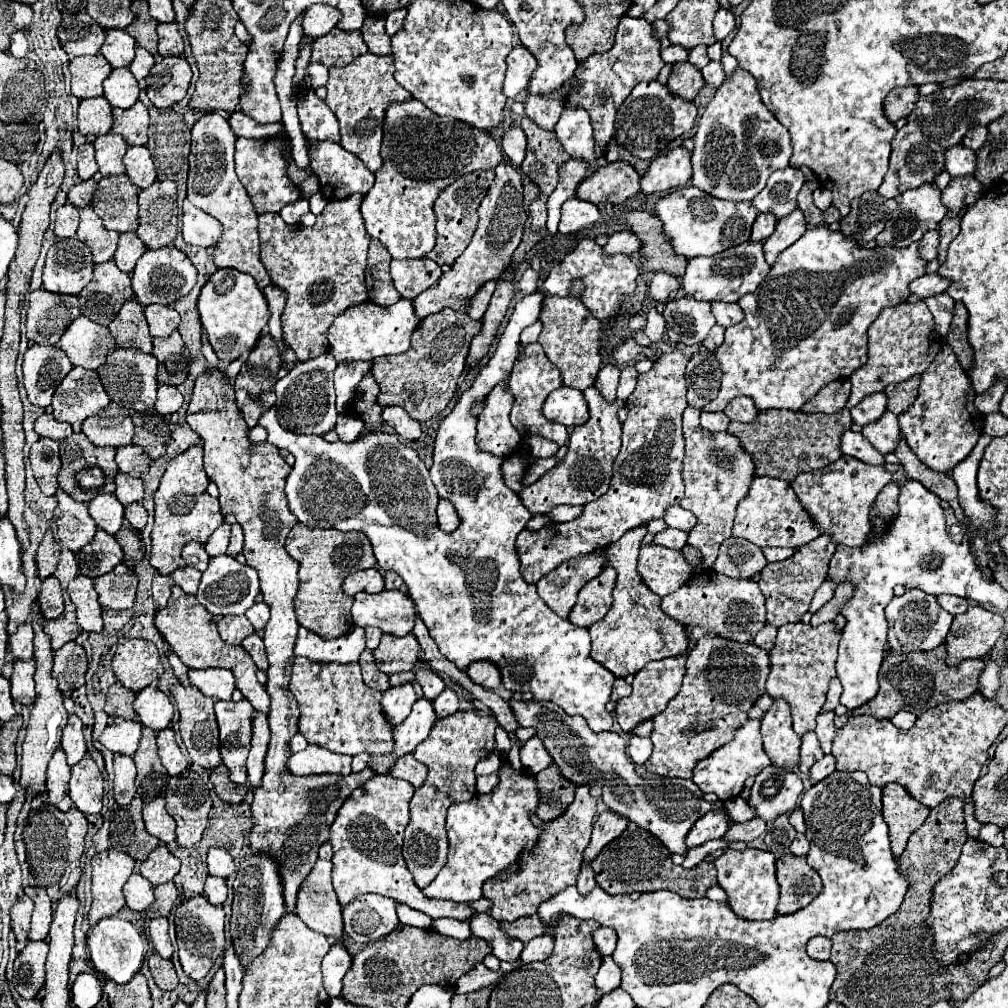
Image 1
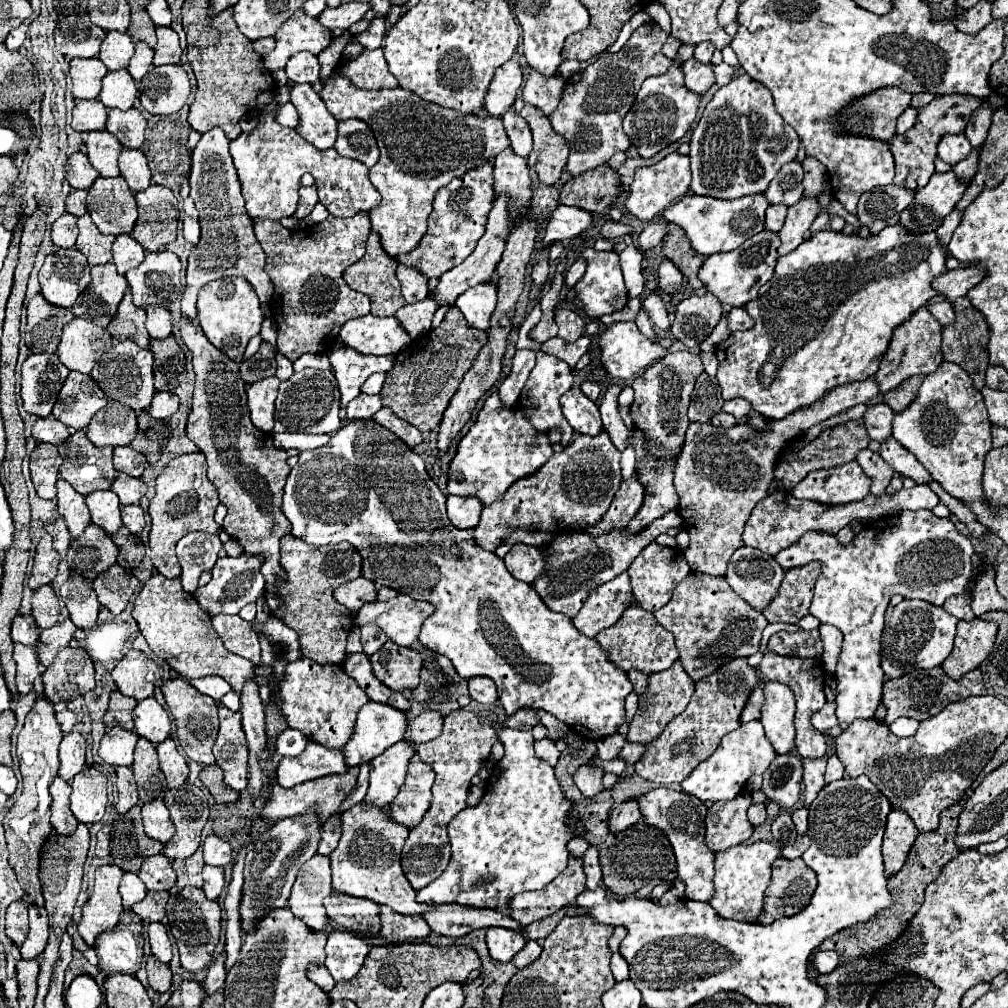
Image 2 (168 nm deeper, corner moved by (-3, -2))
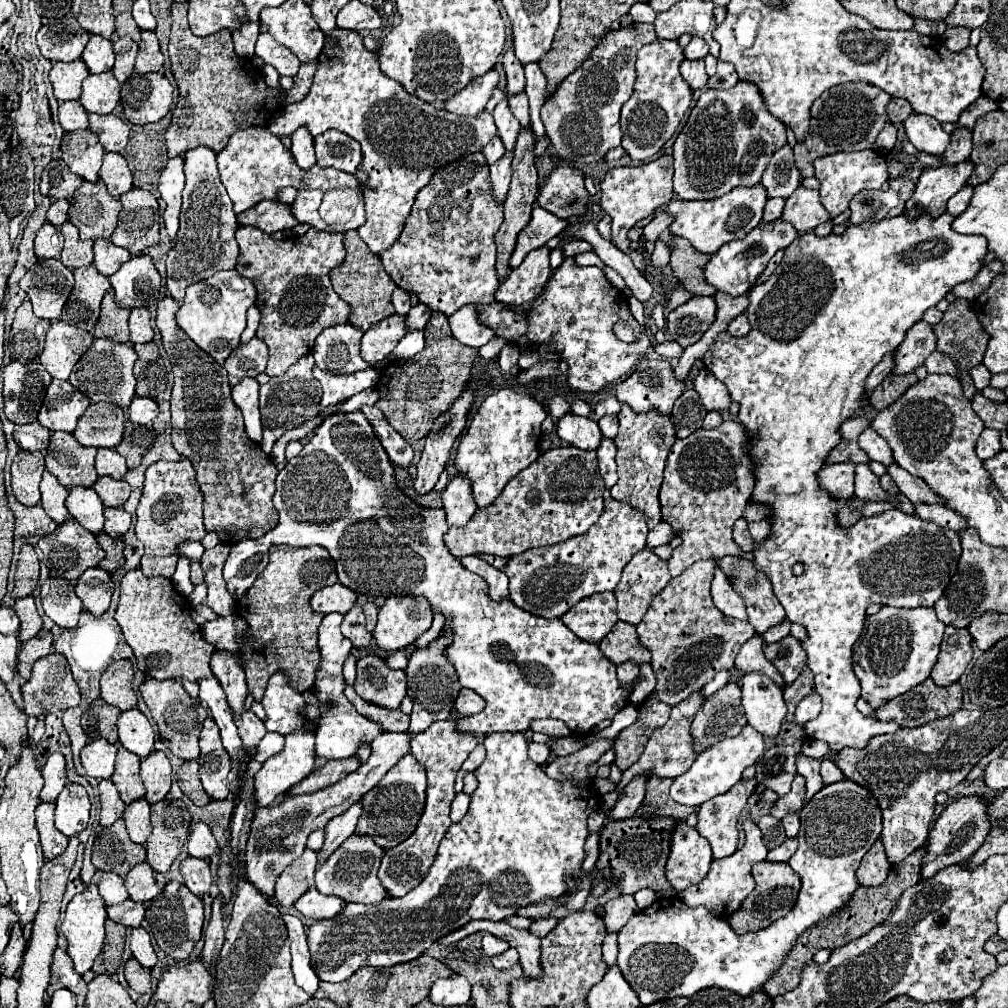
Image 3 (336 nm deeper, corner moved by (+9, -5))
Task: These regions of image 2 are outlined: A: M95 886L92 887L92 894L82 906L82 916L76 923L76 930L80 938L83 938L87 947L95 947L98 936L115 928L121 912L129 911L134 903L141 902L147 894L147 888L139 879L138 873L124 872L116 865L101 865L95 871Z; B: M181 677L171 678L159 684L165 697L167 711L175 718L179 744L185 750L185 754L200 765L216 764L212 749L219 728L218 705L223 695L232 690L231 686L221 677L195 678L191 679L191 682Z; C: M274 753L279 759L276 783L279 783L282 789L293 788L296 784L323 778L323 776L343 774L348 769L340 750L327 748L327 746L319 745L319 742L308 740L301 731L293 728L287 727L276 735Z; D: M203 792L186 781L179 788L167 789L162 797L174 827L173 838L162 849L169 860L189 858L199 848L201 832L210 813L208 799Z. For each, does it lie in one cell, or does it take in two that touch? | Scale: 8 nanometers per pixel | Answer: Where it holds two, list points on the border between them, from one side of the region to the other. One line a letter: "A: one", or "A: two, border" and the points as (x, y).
A: two, border (124, 872), (119, 879), (117, 891), (121, 899), (121, 907), (124, 910)
B: two, border (189, 683), (200, 693), (210, 696), (218, 704)
C: two, border (308, 740), (305, 747), (297, 755), (287, 755), (279, 759)
D: one

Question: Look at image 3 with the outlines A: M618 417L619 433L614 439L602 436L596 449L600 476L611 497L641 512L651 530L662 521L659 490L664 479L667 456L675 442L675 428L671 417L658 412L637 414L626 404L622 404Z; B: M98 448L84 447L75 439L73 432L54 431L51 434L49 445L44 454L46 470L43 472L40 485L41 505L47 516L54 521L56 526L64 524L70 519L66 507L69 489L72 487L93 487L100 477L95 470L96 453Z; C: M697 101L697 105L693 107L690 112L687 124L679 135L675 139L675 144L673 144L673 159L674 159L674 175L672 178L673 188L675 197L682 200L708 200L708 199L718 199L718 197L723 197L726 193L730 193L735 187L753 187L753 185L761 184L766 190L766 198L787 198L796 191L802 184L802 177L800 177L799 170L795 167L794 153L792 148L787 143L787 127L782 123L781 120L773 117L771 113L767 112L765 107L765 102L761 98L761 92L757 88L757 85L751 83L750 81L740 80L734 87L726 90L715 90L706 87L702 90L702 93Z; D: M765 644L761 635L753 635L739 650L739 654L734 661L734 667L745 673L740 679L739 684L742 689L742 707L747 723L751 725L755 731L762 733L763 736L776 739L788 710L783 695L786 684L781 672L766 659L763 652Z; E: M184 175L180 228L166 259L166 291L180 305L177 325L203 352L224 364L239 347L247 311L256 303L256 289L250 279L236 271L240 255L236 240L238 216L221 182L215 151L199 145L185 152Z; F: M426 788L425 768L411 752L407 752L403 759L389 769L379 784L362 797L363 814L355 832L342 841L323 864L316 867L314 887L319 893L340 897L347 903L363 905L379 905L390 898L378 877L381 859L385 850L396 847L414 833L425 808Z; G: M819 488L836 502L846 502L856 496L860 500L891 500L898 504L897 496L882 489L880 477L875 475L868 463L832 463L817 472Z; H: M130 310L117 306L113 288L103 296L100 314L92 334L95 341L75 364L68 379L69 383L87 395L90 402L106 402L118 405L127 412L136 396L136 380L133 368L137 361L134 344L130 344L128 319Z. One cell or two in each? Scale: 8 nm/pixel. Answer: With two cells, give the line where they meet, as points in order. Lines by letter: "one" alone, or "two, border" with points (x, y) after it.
A: two, border (614, 439), (617, 479), (610, 489)
B: two, border (45, 470), (48, 470), (68, 489)
C: two, border (787, 145), (785, 144), (779, 148), (770, 157), (762, 172), (760, 183)
D: two, border (745, 674), (751, 671), (760, 672), (768, 676), (782, 690)
E: two, border (235, 269), (222, 269), (203, 280), (194, 282), (185, 290), (181, 305)
F: two, border (354, 833), (370, 835), (384, 850)
G: two, border (855, 464), (853, 473), (854, 495)
H: two, border (95, 338), (110, 338), (117, 342), (129, 343)

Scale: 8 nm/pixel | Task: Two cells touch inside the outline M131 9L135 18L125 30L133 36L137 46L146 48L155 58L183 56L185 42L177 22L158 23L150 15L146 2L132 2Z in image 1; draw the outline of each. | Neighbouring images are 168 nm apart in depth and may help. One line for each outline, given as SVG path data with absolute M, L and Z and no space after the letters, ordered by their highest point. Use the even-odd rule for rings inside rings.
M132 2L131 9L135 18L125 30L133 36L137 46L146 48L156 58L158 56L158 22L150 15L149 5L146 2Z
M177 22L158 23L158 56L183 56L185 42L178 30Z

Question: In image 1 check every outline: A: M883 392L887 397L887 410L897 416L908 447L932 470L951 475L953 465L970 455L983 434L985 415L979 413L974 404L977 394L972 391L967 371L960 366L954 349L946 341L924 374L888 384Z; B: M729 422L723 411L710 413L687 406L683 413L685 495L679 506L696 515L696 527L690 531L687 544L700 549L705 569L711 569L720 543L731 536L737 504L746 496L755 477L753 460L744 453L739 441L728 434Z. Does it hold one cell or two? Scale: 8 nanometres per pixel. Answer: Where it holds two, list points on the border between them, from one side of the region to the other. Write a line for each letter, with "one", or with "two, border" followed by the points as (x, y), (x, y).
A: two, border (921, 375), (915, 400), (897, 417)
B: two, border (702, 410), (699, 415), (699, 424), (703, 428), (712, 432), (726, 431)

